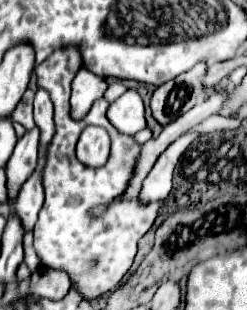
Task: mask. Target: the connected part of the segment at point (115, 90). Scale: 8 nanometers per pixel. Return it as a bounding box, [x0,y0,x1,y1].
[104,82,126,102]

